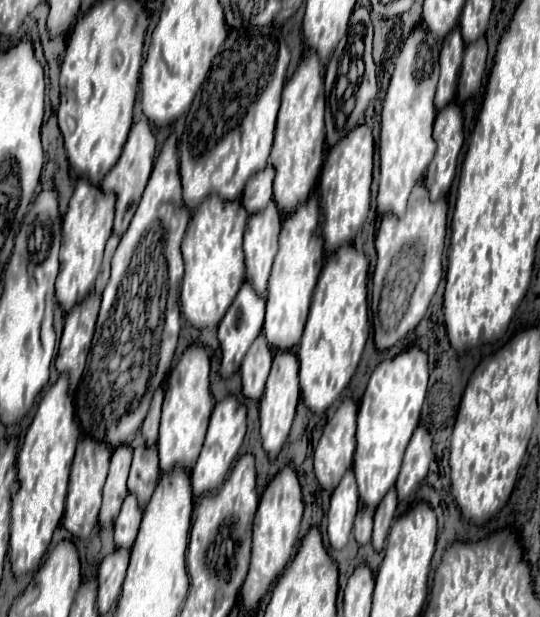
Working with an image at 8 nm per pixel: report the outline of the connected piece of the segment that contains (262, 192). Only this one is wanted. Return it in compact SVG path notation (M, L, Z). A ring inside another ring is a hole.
M266 167L246 183L242 203L250 215L254 211L262 211L262 207L266 207L266 203L272 201L272 179L274 179L274 169Z

